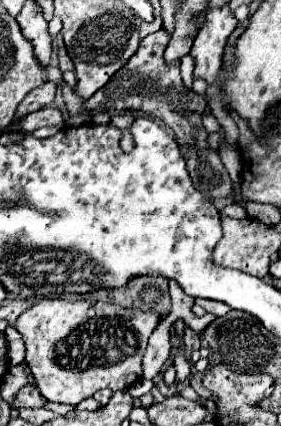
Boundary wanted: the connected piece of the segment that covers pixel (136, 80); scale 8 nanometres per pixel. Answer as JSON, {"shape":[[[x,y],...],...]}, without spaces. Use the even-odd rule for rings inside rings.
{"shape":[[[165,29],[147,35],[137,53],[117,71],[107,87],[101,87],[91,99],[85,101],[85,109],[95,111],[97,107],[115,107],[115,109],[133,109],[143,111],[149,117],[159,117],[167,127],[175,131],[175,139],[179,141],[179,149],[183,159],[187,161],[187,171],[197,191],[203,193],[209,201],[229,197],[233,193],[231,179],[219,159],[219,151],[211,149],[207,143],[207,131],[201,123],[201,115],[205,111],[203,95],[197,95],[193,89],[183,87],[183,79],[179,75],[179,59],[173,65],[165,63],[163,51],[169,43],[169,35]]]}

